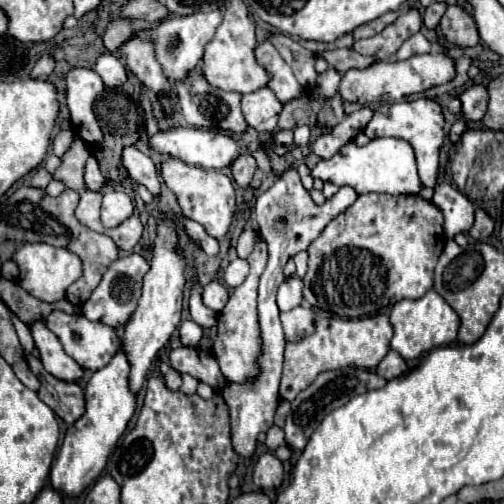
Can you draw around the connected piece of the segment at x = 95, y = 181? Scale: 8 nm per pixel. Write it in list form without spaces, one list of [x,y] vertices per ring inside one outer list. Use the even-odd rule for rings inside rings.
[[[90,156],[88,162],[86,162],[84,182],[86,182],[86,188],[88,188],[88,190],[94,190],[94,192],[100,190],[102,184],[104,184],[104,176],[102,176],[102,172],[100,172],[100,168],[98,168],[98,160],[96,160],[94,156]]]

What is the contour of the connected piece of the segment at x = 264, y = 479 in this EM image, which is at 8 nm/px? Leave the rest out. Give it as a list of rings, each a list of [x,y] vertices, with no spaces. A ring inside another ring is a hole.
[[[272,452],[262,454],[254,466],[254,484],[262,490],[270,490],[280,488],[282,480],[284,480],[282,462]]]

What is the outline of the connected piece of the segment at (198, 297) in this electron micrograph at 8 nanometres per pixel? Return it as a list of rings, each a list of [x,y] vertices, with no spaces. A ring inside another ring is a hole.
[[[194,280],[192,286],[190,286],[190,316],[202,328],[216,326],[216,312],[210,310],[208,306],[204,306],[204,302],[202,302],[202,286],[200,286],[198,280]]]

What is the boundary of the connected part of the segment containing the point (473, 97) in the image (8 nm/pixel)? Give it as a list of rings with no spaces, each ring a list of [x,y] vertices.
[[[472,84],[468,90],[464,90],[460,96],[462,102],[462,118],[468,122],[478,122],[484,118],[488,108],[488,88]]]

